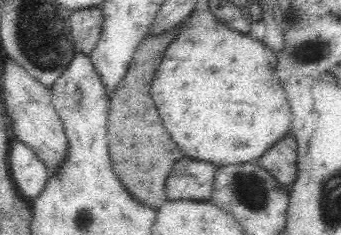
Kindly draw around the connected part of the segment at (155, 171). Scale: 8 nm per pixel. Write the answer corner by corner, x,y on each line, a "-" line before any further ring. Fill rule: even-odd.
181,23
166,32
148,34
137,47
134,62
121,80
119,87
109,98
107,137
113,171
137,201
154,209
167,201
164,196
166,178
174,162
184,156
174,144
174,140
170,138
170,134
164,130
158,108
154,106
154,100
150,96
150,84
152,84
155,70
164,58
168,46
176,40
180,27

